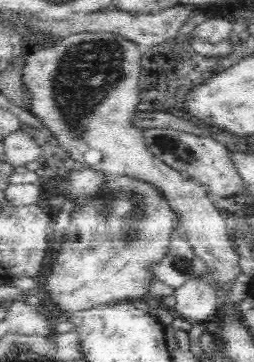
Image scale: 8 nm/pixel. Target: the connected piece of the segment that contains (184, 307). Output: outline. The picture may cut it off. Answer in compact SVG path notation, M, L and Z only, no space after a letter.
M212 270L197 277L190 277L181 287L175 289L176 299L173 312L176 316L191 322L211 319L217 310L218 295L214 287Z

